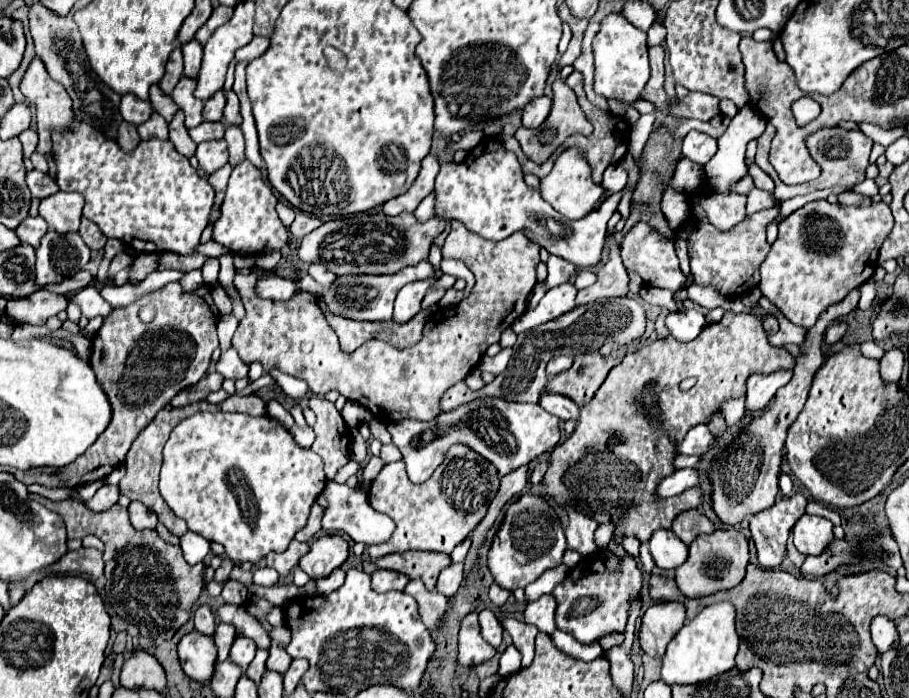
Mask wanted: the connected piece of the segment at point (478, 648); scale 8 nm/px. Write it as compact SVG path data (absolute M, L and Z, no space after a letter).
M469 613L461 621L461 631L459 631L459 665L463 667L473 667L479 663L485 663L495 655L495 649L481 637L477 613Z

